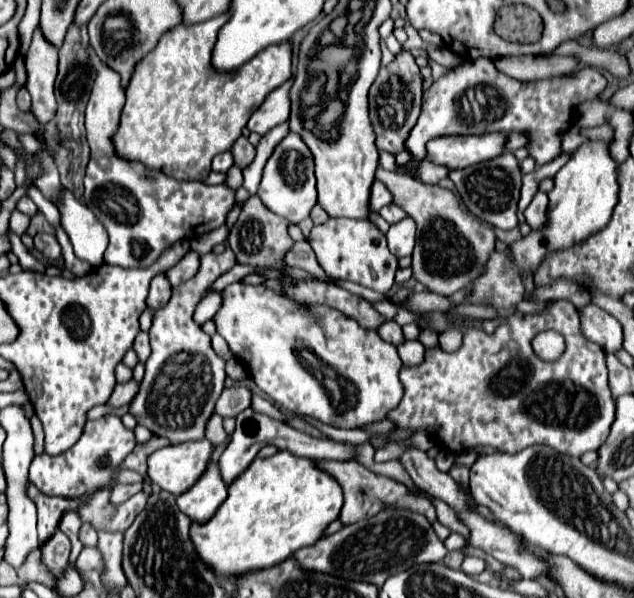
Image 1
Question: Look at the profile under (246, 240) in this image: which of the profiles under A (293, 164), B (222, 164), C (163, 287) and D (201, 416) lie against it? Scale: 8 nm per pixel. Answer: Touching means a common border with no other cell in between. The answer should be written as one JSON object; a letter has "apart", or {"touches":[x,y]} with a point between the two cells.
{"A":{"touches":[271,210]},"B":"apart","C":"apart","D":{"touches":[232,250]}}

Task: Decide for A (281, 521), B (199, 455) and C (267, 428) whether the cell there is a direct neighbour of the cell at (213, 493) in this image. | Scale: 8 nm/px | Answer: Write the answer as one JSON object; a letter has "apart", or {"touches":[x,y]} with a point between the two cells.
{"A":{"touches":[216,510]},"B":{"touches":[196,480]},"C":{"touches":[222,474]}}

